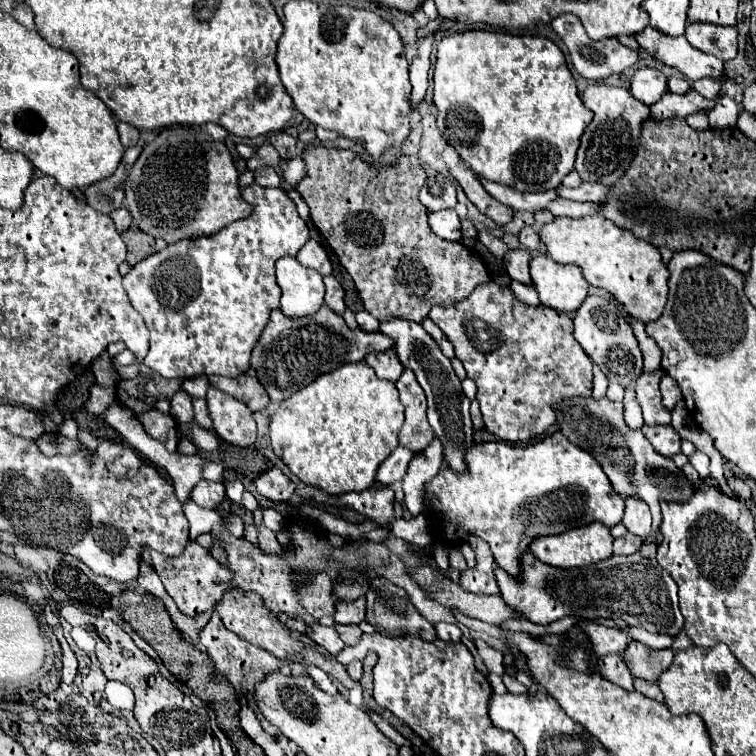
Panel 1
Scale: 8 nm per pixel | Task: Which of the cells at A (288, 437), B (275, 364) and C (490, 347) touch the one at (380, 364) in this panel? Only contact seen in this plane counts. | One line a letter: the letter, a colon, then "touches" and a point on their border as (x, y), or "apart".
A: touches (376, 372)
B: touches (378, 351)
C: apart

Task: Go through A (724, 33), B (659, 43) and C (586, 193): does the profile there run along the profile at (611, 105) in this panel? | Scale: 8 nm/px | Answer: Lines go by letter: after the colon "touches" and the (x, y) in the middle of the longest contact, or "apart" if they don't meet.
A: apart
B: apart
C: touches (596, 182)

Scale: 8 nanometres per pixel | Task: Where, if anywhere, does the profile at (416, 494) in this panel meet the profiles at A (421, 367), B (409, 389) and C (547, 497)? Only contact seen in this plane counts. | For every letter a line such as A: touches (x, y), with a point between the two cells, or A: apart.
A: touches (442, 447)
B: touches (426, 448)
C: touches (424, 488)

